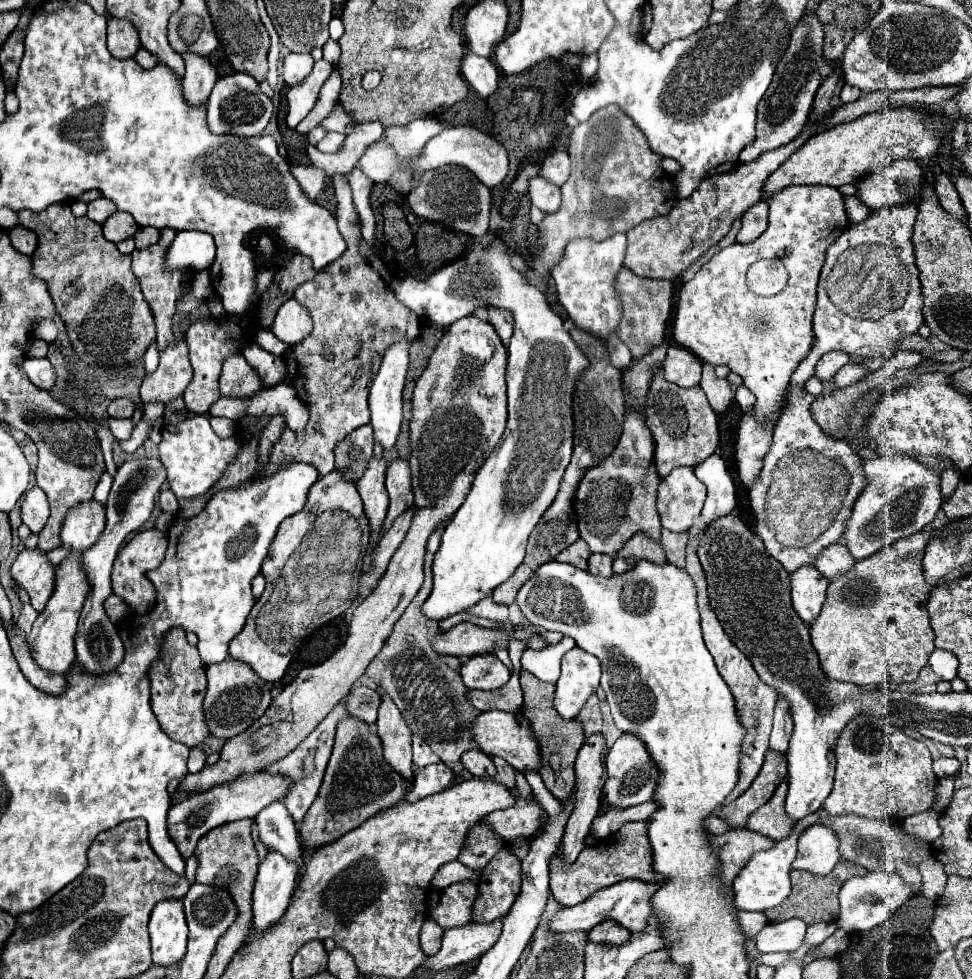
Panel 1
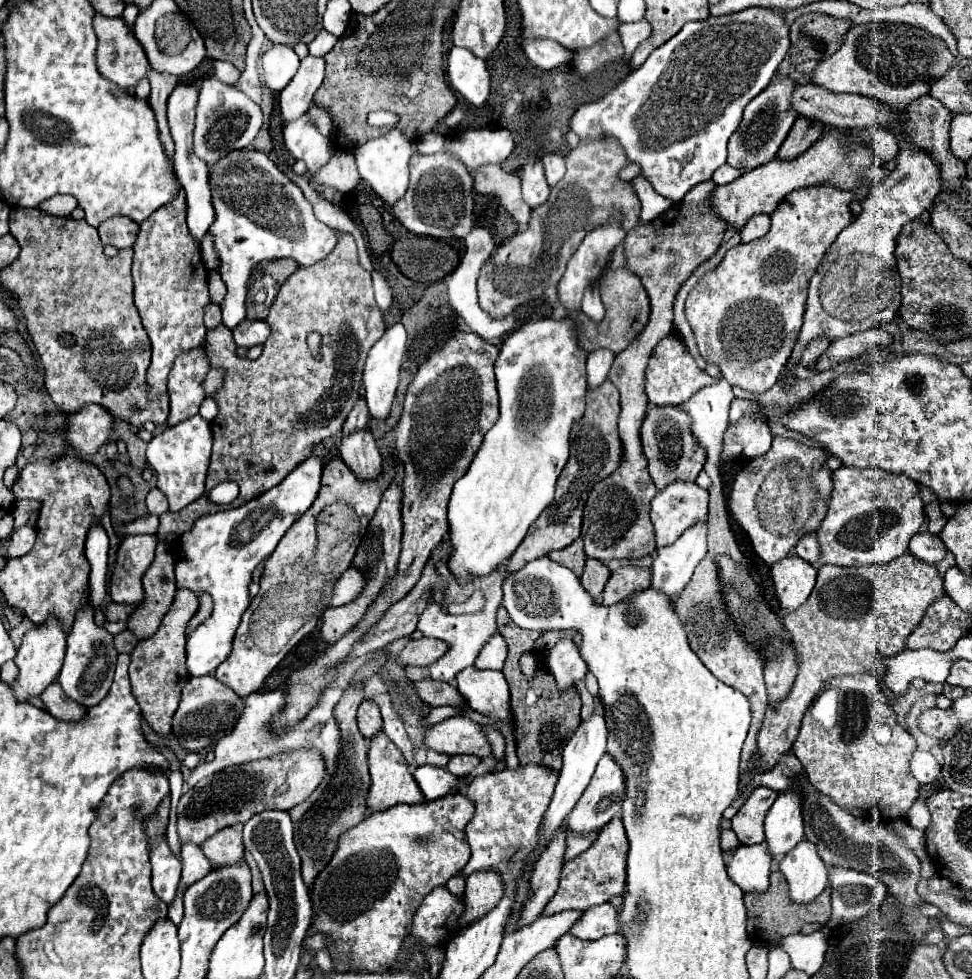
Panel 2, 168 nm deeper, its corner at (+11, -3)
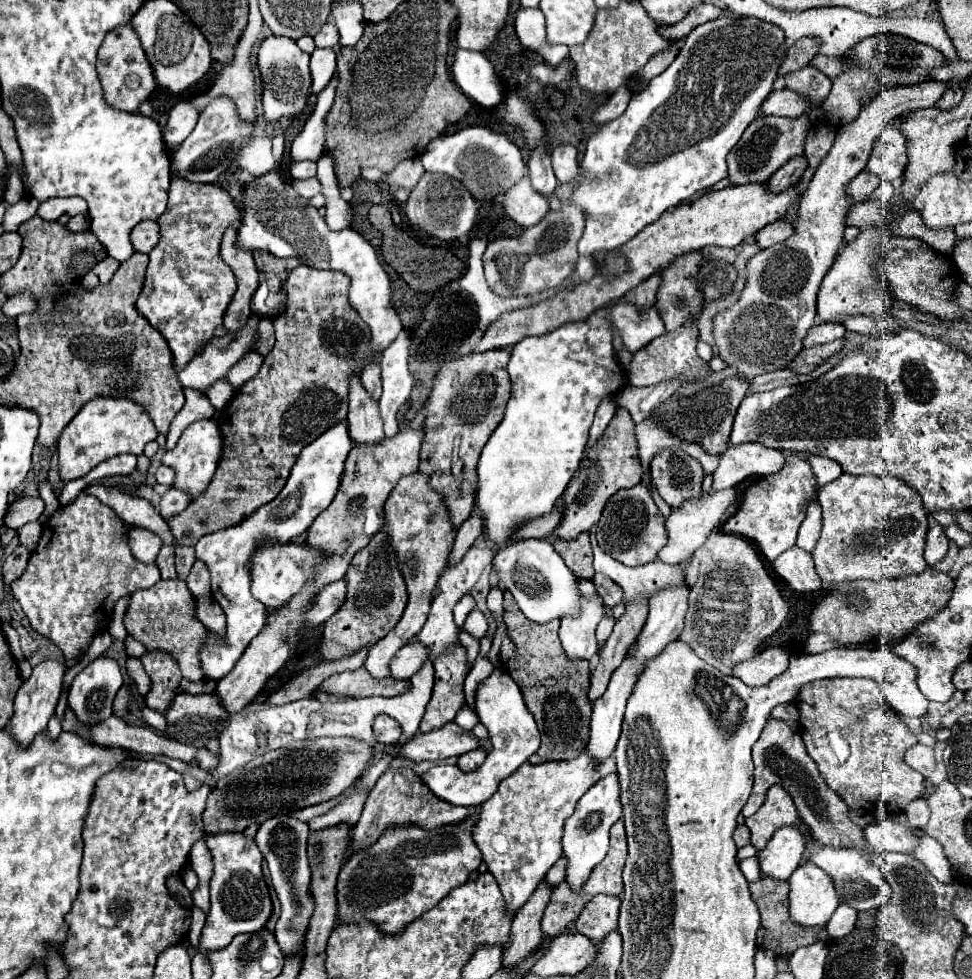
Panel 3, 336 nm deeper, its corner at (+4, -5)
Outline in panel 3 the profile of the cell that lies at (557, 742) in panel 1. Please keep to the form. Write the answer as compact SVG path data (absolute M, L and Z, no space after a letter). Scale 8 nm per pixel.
M505 591L503 609L505 625L509 629L511 641L517 647L515 655L505 663L505 669L519 685L525 705L535 717L535 723L541 731L541 747L529 757L529 763L575 759L585 747L585 733L581 741L581 727L589 731L591 717L591 701L587 697L591 685L587 661L569 665L565 651L561 649L561 641L557 637L559 621L551 621L549 625L533 625L517 609L517 603L513 601L513 595L509 591Z

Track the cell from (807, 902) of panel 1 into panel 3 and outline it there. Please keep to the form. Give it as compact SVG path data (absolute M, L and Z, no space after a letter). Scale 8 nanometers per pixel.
M761 877L761 881L749 885L749 889L751 889L753 901L757 903L759 913L761 913L761 929L757 931L759 949L769 949L777 957L787 957L795 949L817 941L821 927L803 927L803 925L797 925L795 921L791 921L791 917L789 917L789 901L787 901L789 883L787 881L773 881L773 877Z

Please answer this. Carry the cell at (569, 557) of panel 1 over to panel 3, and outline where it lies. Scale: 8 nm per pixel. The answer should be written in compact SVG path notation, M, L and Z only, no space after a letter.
M583 533L583 537L573 541L553 541L553 547L563 557L565 565L573 571L575 577L581 579L593 577L593 551L589 533Z

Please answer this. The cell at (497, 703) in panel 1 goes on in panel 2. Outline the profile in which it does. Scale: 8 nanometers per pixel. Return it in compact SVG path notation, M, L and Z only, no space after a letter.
M424 679L424 681L416 681L412 683L416 695L432 705L432 707L438 707L438 705L452 705L456 707L458 703L464 701L464 697L460 695L460 691L456 687L452 687L450 683L442 683L442 681L432 681L432 679Z

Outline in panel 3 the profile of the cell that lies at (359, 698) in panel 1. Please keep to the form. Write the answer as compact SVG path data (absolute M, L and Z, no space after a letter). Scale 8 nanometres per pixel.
M377 715L373 723L373 735L379 743L391 747L397 745L397 741L401 739L401 727L389 715Z

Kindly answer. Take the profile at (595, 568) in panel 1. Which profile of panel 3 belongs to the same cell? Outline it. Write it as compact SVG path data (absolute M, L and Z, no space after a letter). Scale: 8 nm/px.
M595 573L593 583L595 583L595 587L597 587L599 597L603 599L603 603L605 603L607 607L611 607L611 609L613 609L617 603L621 603L621 601L623 601L621 587L617 587L609 577L605 577L605 575L601 575L601 573Z

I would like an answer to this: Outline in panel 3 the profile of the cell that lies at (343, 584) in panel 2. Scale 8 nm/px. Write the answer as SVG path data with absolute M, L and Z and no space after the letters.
M335 581L331 585L327 585L315 599L311 611L307 613L307 625L315 627L323 621L327 621L347 599L347 581Z

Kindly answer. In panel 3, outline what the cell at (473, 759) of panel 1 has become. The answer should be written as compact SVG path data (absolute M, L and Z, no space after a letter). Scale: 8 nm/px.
M475 749L475 751L469 751L469 753L465 753L465 755L461 755L461 757L459 757L457 767L459 767L461 771L465 771L465 773L475 771L475 769L477 769L477 767L485 761L485 757L487 757L485 749Z

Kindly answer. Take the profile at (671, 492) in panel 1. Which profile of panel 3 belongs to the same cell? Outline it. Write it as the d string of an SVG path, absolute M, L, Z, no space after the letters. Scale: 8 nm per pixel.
M723 489L723 491L711 491L711 493L707 493L699 499L687 499L687 501L683 501L681 507L671 509L671 513L665 521L669 541L659 551L657 559L661 559L663 563L671 563L671 565L677 565L677 563L683 563L683 561L691 559L693 553L699 549L699 545L703 545L707 541L709 533L721 523L725 509L735 501L737 501L735 489Z

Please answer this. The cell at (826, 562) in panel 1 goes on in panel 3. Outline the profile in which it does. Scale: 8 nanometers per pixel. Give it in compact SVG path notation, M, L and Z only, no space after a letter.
M809 503L807 507L807 517L801 523L799 537L797 537L797 547L805 551L813 551L817 545L817 537L821 533L821 507L817 503Z

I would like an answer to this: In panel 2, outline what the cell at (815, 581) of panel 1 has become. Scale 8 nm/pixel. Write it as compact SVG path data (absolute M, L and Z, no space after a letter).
M790 555L774 563L770 567L770 573L774 579L780 607L786 611L794 611L812 593L818 569L800 559L798 555Z

